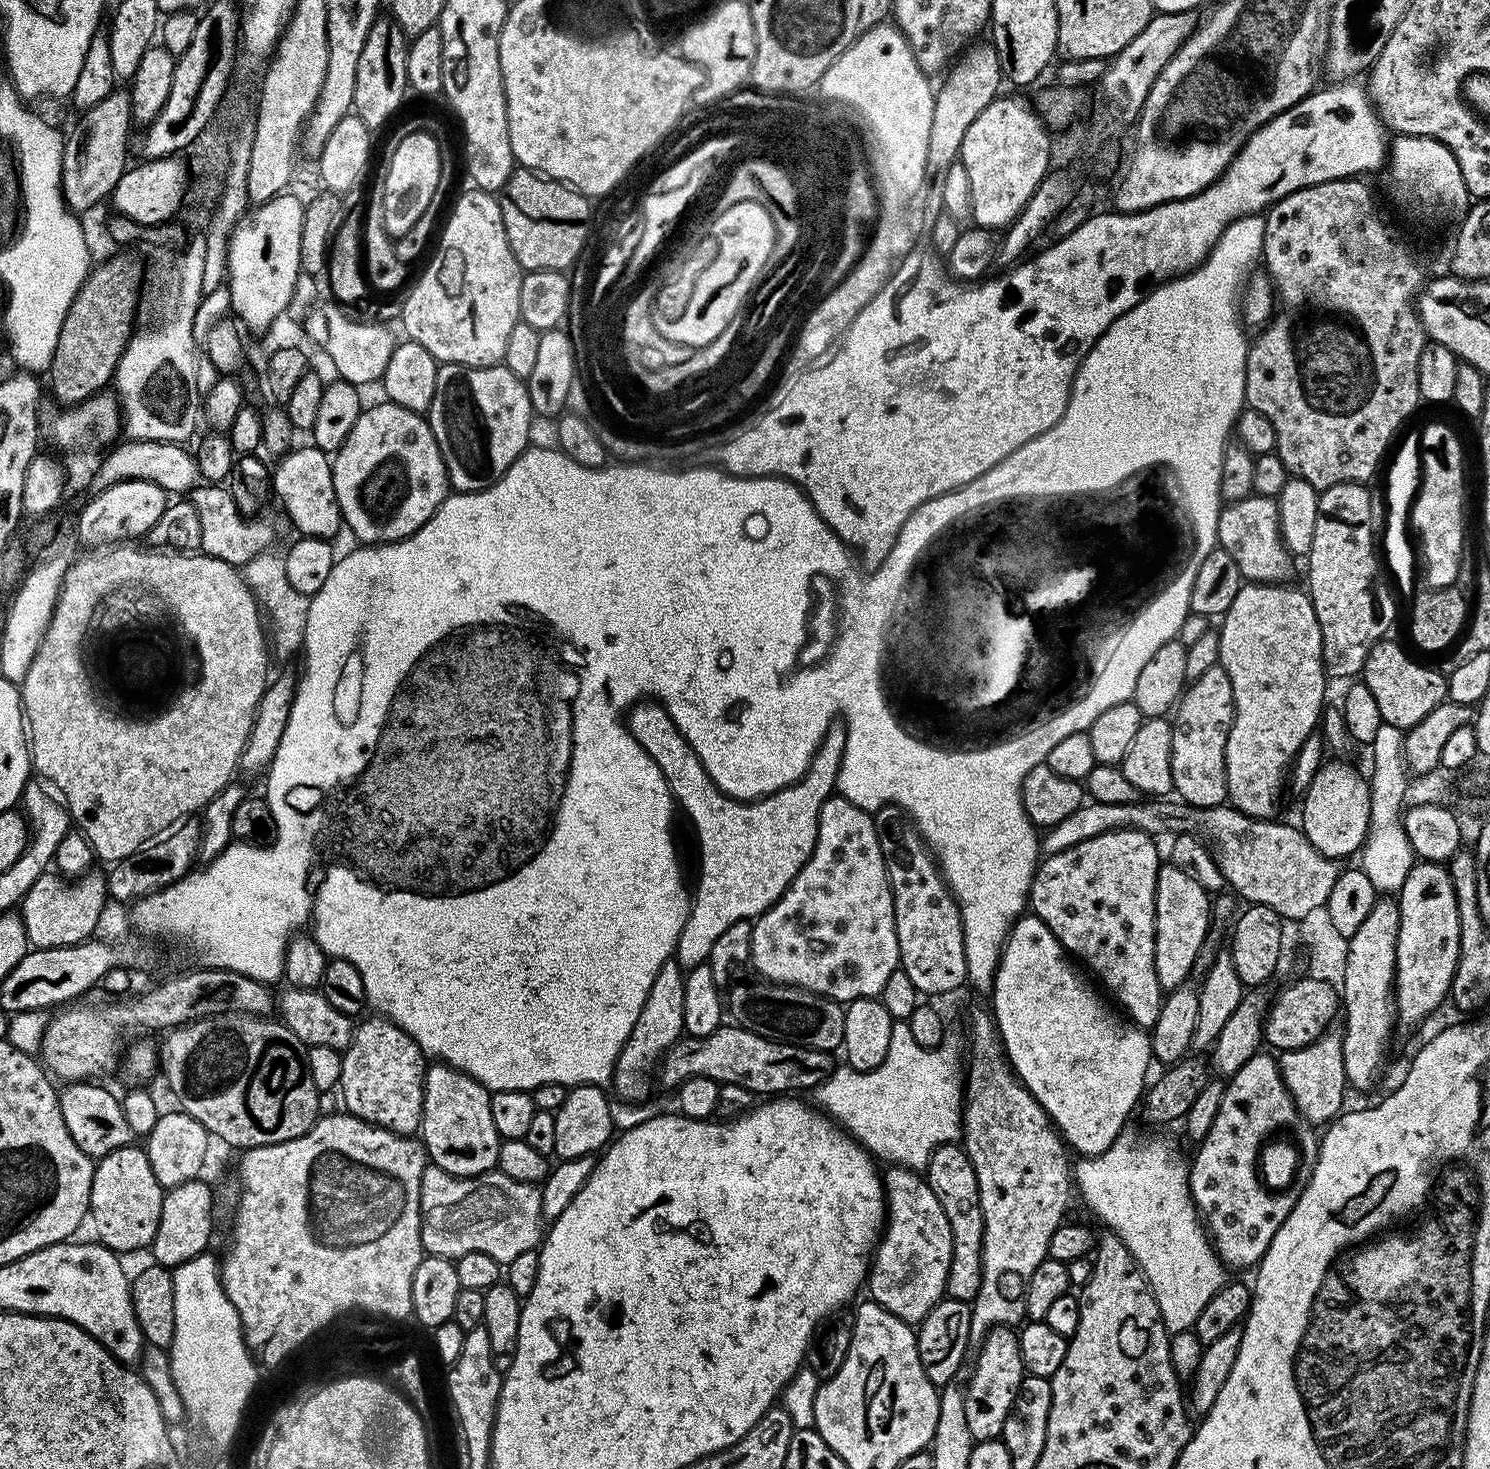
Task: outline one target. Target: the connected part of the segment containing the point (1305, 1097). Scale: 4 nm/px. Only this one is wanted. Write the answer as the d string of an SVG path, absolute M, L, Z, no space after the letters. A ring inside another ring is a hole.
M1329 1030L1306 1046L1286 1048L1279 1053L1278 1063L1284 1085L1288 1087L1297 1110L1313 1126L1327 1125L1345 1111L1344 1091L1349 1091L1350 1085L1342 1062L1343 1041L1339 1031Z

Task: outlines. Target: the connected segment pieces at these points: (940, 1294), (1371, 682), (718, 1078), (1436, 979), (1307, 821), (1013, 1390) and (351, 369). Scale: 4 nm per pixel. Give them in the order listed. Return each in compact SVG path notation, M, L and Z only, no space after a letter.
M892 1166L883 1173L884 1195L886 1197L886 1223L880 1233L880 1243L876 1246L866 1277L866 1288L872 1291L871 1299L880 1304L890 1314L902 1318L907 1324L916 1326L930 1314L940 1300L945 1299L952 1261L952 1231L950 1218L942 1210L942 1202L934 1198L927 1179L919 1171L911 1168Z
M1392 638L1373 644L1370 654L1366 654L1362 683L1370 686L1370 694L1374 694L1374 702L1378 702L1384 723L1403 730L1418 726L1418 722L1422 722L1422 718L1426 718L1426 714L1430 714L1430 710L1442 703L1448 694L1445 673L1431 672L1415 664Z
M721 1026L715 1028L708 1036L689 1036L676 1041L676 1045L665 1052L658 1065L658 1080L665 1084L669 1090L679 1088L682 1082L690 1078L705 1076L710 1078L716 1084L737 1084L746 1086L753 1094L759 1094L761 1097L772 1098L777 1094L800 1094L803 1088L819 1089L820 1083L831 1074L834 1067L833 1053L819 1052L813 1048L803 1048L797 1044L783 1044L777 1040L767 1040L762 1038L756 1032L751 1032L739 1026Z
M1416 862L1400 880L1398 893L1400 929L1396 951L1396 1019L1403 1024L1420 1024L1440 1003L1445 1003L1452 987L1458 962L1458 902L1454 898L1452 879L1444 864Z
M1332 762L1322 765L1318 774L1314 774L1314 782L1310 782L1302 794L1304 809L1299 820L1303 834L1314 850L1337 862L1343 861L1343 856L1352 856L1356 851L1359 853L1368 837L1370 794L1369 781L1364 776L1360 777L1350 765Z
M1008 1326L990 1329L988 1335L978 1345L977 1352L980 1353L976 1356L972 1377L964 1388L966 1423L969 1424L970 1434L976 1442L1003 1437L1006 1414L1010 1414L1010 1406L1014 1406L1018 1386L1026 1375L1022 1366L1022 1354L1018 1354L1018 1335L1010 1329Z
M320 302L309 309L302 321L305 334L328 355L329 362L336 367L335 375L339 379L357 386L372 384L375 380L377 383L390 362L390 354L396 349L397 337L392 337L391 330L383 323L369 322L363 318L351 320L344 313L347 311L343 307L327 303Z

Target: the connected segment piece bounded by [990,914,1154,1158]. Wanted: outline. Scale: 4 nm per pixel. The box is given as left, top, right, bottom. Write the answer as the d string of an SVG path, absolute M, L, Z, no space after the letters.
M1035 914L1021 915L1020 919L1013 924L1012 929L1008 931L1008 939L1004 941L1004 949L1000 952L1000 965L996 968L996 977L992 979L990 989L990 997L992 996L990 1011L995 1019L996 1031L1000 1033L1000 1043L1004 1045L1004 1054L1008 1057L1012 1071L1016 1073L1020 1083L1027 1088L1028 1093L1044 1107L1044 1112L1058 1129L1065 1145L1073 1153L1080 1152L1076 1154L1087 1158L1110 1150L1110 1146L1120 1137L1121 1132L1125 1131L1127 1124L1124 1123L1127 1122L1128 1115L1135 1108L1137 1111L1146 1091L1146 1085L1150 1080L1150 1076L1147 1076L1148 1067L1154 1064L1154 1057L1149 1033L1129 1022L1123 1015L1115 1016L1104 1005L1103 998L1076 973L1075 967L1077 968L1077 965L1070 959L1069 953L1065 952L1064 947L1058 942L1058 938L1054 938L1054 934L1046 926L1046 922L1042 922Z

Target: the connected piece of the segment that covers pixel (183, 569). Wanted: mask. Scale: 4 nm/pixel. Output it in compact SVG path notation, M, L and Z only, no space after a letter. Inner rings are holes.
M121 542L115 546L101 546L88 551L85 551L85 556L80 556L77 560L73 559L68 566L68 572L64 575L64 585L60 587L60 596L56 599L56 609L54 614L50 618L50 626L46 630L46 634L42 638L42 642L38 646L38 654L34 654L34 662L30 662L30 670L26 670L24 679L20 684L20 703L24 706L24 719L26 721L26 731L28 733L28 742L30 745L30 751L32 754L32 766L38 773L59 795L62 797L63 803L68 809L69 816L72 817L73 825L88 839L88 845L92 847L95 859L108 860L107 862L115 862L126 858L130 854L134 854L138 849L143 848L145 844L149 843L153 838L165 832L172 824L177 824L179 820L191 817L193 814L199 813L203 809L205 804L209 804L215 796L221 792L223 788L233 779L232 771L237 771L240 755L242 750L246 746L248 741L248 735L252 729L252 723L254 722L254 714L256 713L256 707L258 702L262 698L264 689L269 683L270 675L268 676L268 656L270 657L269 649L264 649L264 640L266 644L266 628L263 624L260 625L260 618L262 622L262 612L258 607L257 599L252 593L252 589L249 588L249 581L244 578L243 575L233 565L222 562L218 558L213 556L206 556L203 554L185 554L183 552L177 552L175 550L153 550L151 547L143 546L144 548L132 548L131 543ZM180 613L180 620L184 620L184 624L188 624L188 632L192 632L192 636L196 636L196 640L200 640L200 652L204 652L204 684L200 684L200 688L196 688L196 692L188 692L188 696L184 696L184 700L180 700L180 704L176 704L176 712L168 712L168 716L164 716L164 720L156 720L156 724L120 724L120 720L112 720L112 716L104 716L104 712L100 712L100 708L96 708L96 704L100 702L100 706L108 712L148 712L148 710L156 710L156 698L158 698L157 692L160 692L162 686L158 686L164 682L164 640L162 640L162 632L168 632L170 626L170 618L174 620L176 614Z

